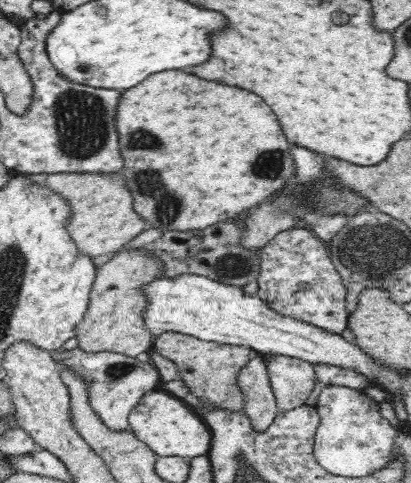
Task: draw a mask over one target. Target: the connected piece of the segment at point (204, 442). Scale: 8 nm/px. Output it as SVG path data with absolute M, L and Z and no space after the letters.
M163 390L145 393L128 416L130 431L157 457L175 456L191 460L207 456L212 436L206 422L190 406L183 406L179 402L181 399L171 398L169 394Z

